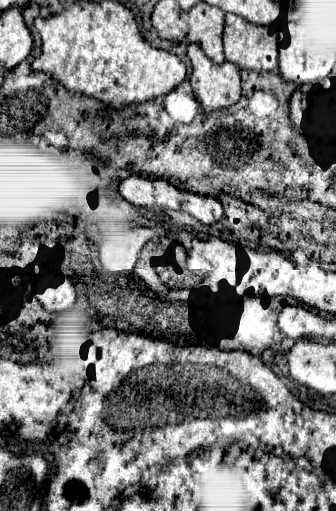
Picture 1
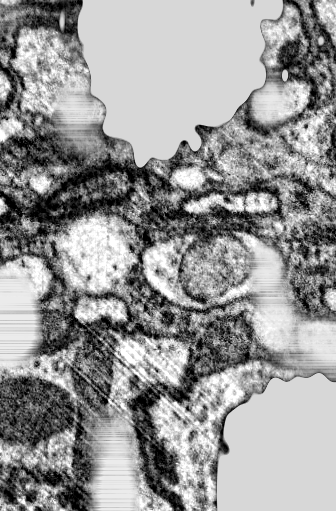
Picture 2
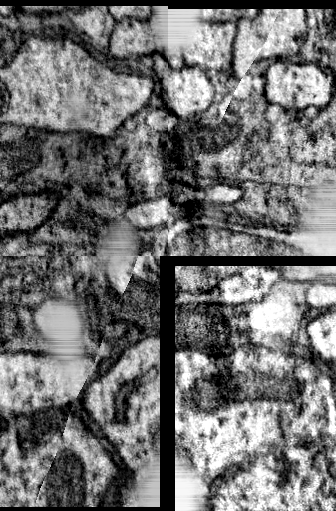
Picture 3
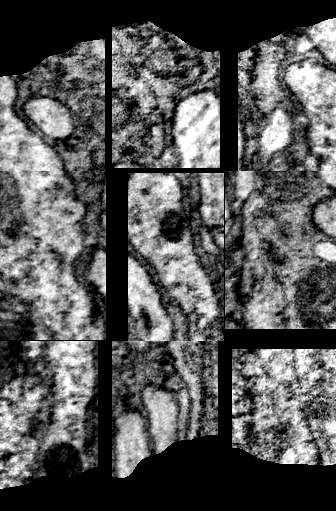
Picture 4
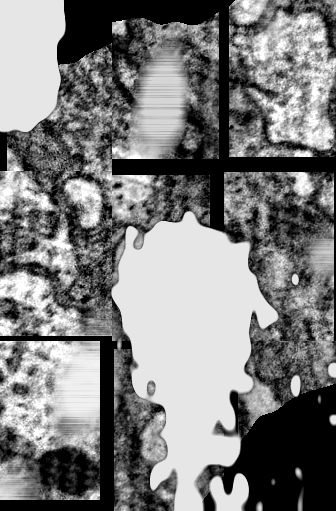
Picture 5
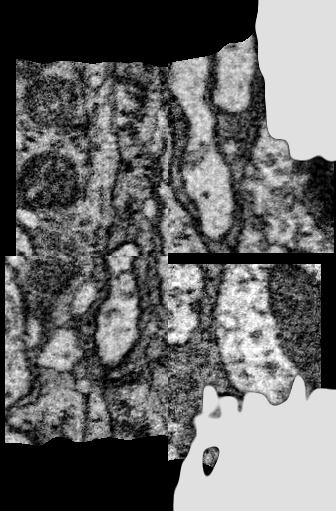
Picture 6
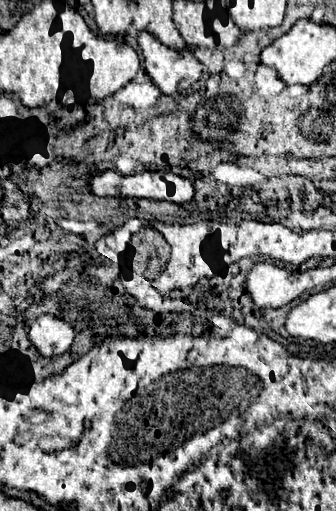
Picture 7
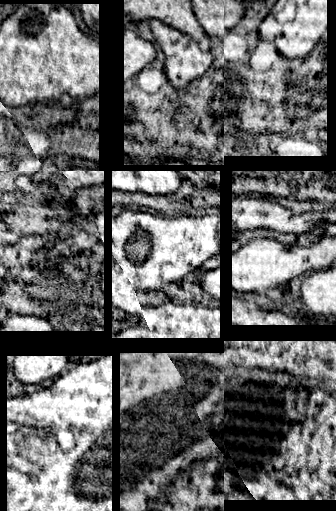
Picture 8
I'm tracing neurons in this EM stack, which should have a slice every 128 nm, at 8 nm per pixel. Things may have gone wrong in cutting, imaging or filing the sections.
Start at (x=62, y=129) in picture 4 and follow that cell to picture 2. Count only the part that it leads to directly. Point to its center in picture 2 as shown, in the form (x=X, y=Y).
(x=89, y=310)

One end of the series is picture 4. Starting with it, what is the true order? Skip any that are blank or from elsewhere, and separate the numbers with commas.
4, 6, 8, 7, 1, 3, 5, 2

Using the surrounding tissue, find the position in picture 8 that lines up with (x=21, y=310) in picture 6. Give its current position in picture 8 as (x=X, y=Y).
(x=68, y=95)

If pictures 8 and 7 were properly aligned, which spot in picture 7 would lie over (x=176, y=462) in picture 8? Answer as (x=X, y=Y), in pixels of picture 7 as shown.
(x=171, y=445)

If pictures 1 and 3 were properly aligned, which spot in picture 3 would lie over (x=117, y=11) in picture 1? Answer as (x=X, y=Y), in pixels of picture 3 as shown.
(x=71, y=41)

